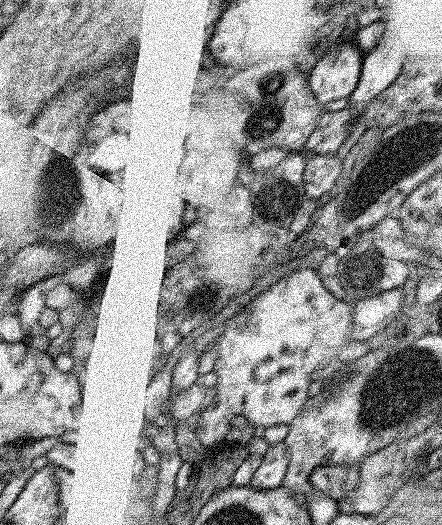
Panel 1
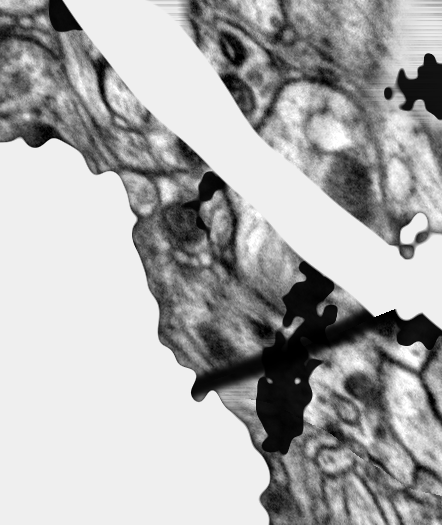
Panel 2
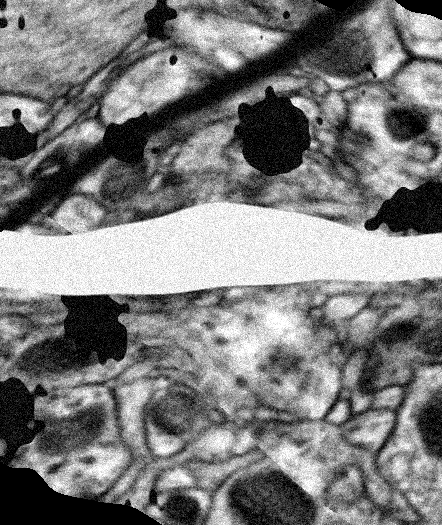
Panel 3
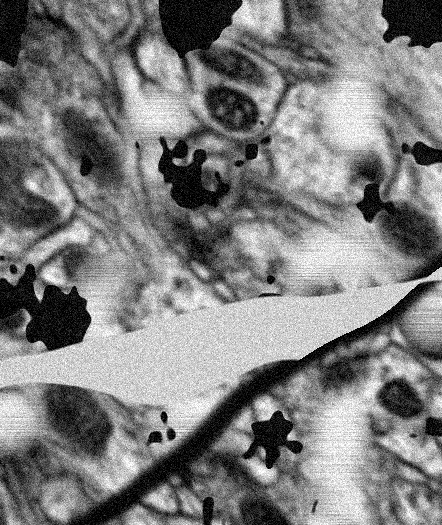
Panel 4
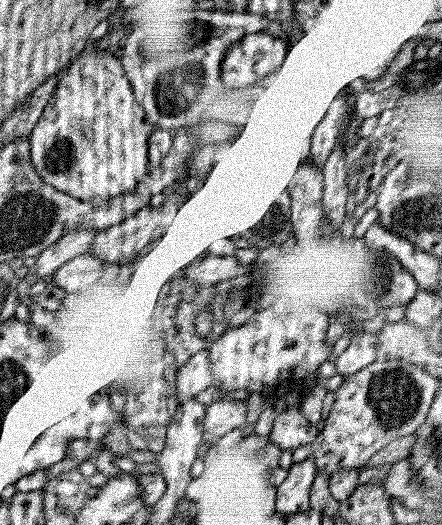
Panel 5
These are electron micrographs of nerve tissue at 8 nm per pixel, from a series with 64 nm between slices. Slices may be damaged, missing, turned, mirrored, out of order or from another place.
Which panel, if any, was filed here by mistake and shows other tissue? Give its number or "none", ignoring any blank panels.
none

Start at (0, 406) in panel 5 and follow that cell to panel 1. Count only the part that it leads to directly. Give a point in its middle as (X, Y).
(1, 368)

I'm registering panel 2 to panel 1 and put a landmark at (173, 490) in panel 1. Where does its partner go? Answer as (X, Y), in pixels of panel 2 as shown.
(289, 486)

